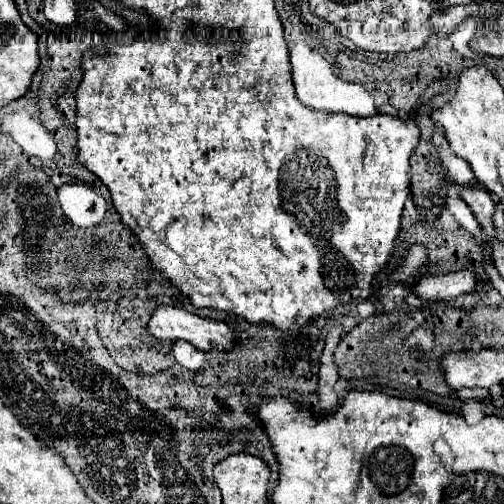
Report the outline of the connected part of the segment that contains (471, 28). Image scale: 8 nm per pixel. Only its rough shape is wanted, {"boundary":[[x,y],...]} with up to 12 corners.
{"boundary":[[466,18],[448,38],[462,56],[479,59],[468,42],[476,34],[476,20]]}

